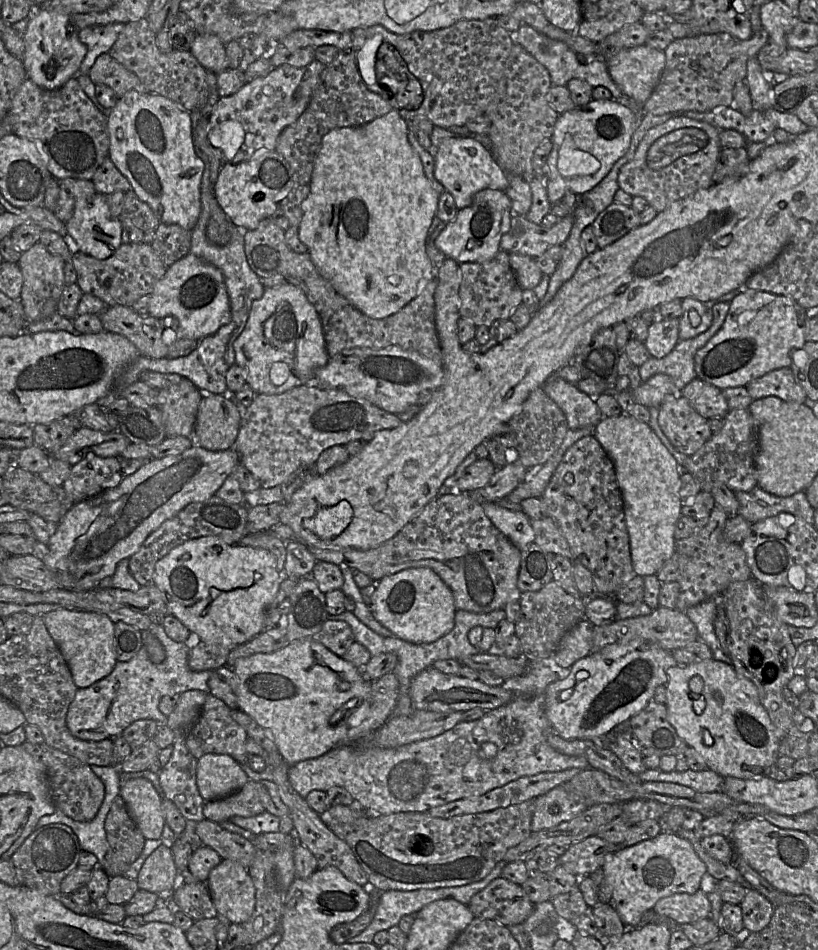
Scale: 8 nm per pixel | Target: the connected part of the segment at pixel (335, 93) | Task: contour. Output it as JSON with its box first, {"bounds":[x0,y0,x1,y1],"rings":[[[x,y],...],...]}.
{"bounds":[275,50,392,228],"rings":[[[353,50],[339,51],[322,72],[307,108],[277,139],[275,151],[288,162],[293,172],[293,186],[280,205],[290,227],[299,228],[302,218],[301,203],[310,191],[314,163],[323,136],[335,128],[364,125],[392,109],[388,100],[369,90],[363,82]]]}

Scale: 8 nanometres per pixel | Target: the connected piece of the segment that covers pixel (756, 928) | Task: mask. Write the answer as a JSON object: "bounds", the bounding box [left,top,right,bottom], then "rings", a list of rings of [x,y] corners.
{"bounds":[740,888,775,933],"rings":[[[748,888],[740,907],[744,928],[758,933],[769,926],[775,909],[770,900],[754,888]]]}

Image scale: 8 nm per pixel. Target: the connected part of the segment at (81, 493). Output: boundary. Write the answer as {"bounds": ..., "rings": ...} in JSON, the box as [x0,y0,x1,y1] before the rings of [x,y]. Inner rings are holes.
{"bounds":[62,453,123,503],"rings":[[[88,453],[72,466],[62,487],[78,503],[118,486],[123,478],[119,457],[99,457]]]}

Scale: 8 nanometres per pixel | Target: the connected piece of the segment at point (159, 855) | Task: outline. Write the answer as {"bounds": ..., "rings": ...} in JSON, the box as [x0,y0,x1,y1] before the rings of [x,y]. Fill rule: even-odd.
{"bounds":[136,845,178,895],"rings":[[[160,845],[143,863],[136,881],[140,889],[166,895],[178,883],[178,874],[170,847]]]}

